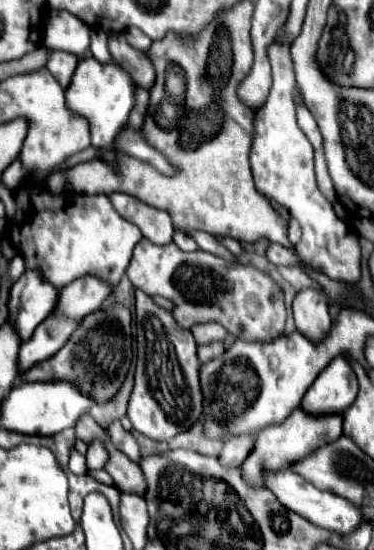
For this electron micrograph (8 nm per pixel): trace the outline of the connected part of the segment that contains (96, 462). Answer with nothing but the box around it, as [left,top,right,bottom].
[86,442,108,470]

